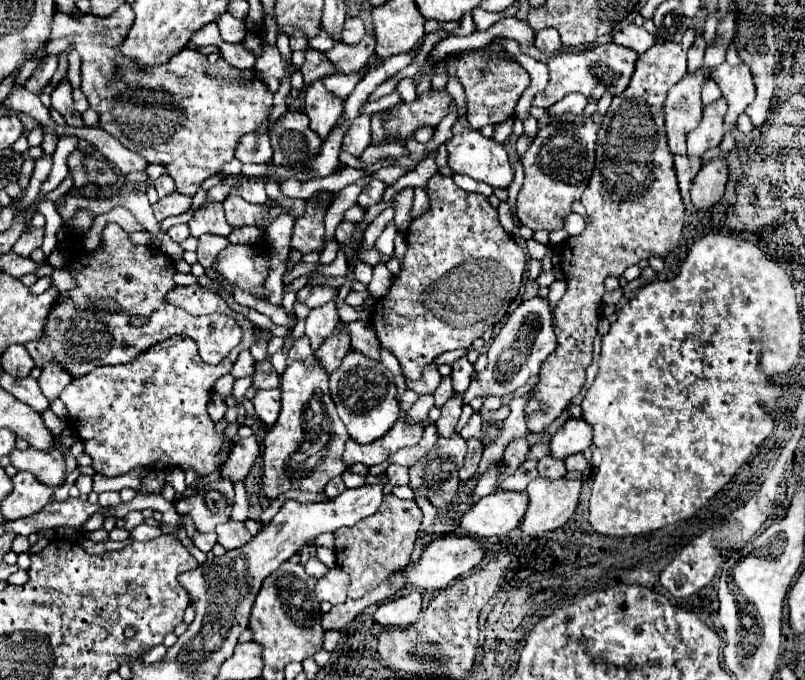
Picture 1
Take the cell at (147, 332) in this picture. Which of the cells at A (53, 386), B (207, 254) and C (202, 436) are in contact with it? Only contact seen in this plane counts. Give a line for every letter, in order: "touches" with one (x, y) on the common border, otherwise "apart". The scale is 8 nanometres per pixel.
A: touches (59, 366)
B: apart
C: touches (181, 334)

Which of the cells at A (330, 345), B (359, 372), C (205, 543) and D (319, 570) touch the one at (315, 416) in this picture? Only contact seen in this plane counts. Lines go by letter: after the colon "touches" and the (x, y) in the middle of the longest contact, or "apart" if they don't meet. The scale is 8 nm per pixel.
A: touches (322, 366)
B: touches (337, 409)
C: apart
D: apart

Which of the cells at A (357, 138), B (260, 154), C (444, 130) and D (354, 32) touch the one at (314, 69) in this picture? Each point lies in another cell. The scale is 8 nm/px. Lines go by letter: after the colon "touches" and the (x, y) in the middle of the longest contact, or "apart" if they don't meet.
A: apart
B: apart
C: apart
D: apart

